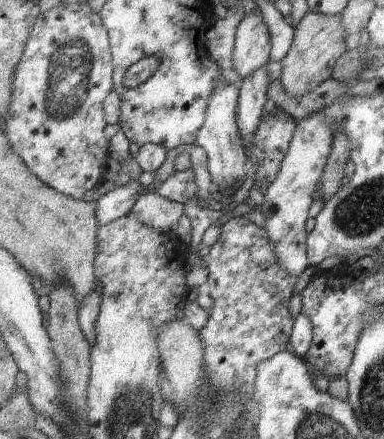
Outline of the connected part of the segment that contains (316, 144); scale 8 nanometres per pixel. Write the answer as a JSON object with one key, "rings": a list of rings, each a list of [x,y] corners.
{"rings":[[[320,111],[309,114],[299,122],[293,143],[290,144],[274,184],[258,198],[258,208],[266,219],[264,228],[272,244],[276,244],[278,260],[294,276],[299,276],[310,266],[306,220],[311,218],[310,208],[314,202],[314,192],[320,191],[319,183],[333,152],[335,134],[332,134],[330,124]]]}

